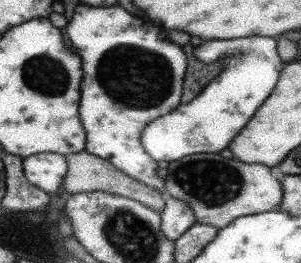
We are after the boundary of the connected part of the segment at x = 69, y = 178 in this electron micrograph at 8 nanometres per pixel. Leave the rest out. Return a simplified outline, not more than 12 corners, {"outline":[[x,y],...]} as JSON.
{"outline":[[84,150],[64,156],[68,194],[99,190],[160,213],[164,197]]}

